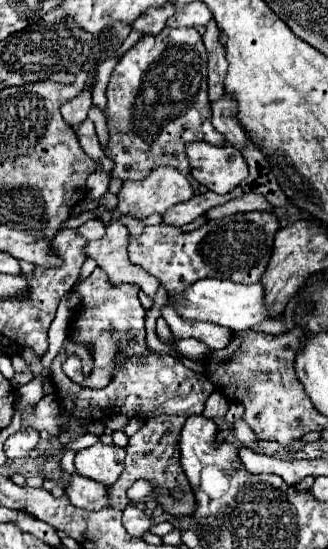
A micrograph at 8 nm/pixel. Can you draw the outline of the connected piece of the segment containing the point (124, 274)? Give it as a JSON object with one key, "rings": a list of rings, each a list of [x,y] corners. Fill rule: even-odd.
{"rings":[[[113,220],[107,224],[107,232],[103,238],[87,242],[85,256],[93,258],[97,266],[107,272],[111,284],[137,284],[155,304],[155,294],[161,284],[127,260],[127,240],[129,230]]]}

